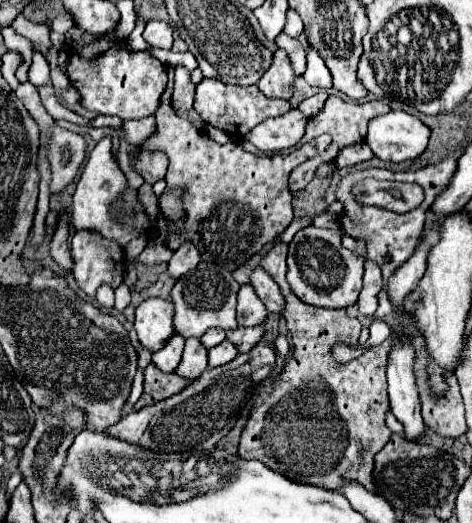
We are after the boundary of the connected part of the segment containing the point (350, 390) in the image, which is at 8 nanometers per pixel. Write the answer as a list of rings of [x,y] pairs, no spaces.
[[[274,243],[260,265],[272,275],[284,295],[286,305],[282,315],[292,333],[292,355],[286,359],[282,373],[256,399],[240,439],[238,455],[240,459],[262,461],[298,483],[338,489],[346,477],[356,479],[368,491],[376,491],[372,481],[374,455],[392,437],[392,431],[384,423],[388,411],[384,373],[392,339],[368,349],[350,363],[336,363],[330,357],[332,345],[338,341],[358,343],[360,321],[348,317],[344,309],[316,309],[302,303],[286,281],[286,253],[286,243]]]

